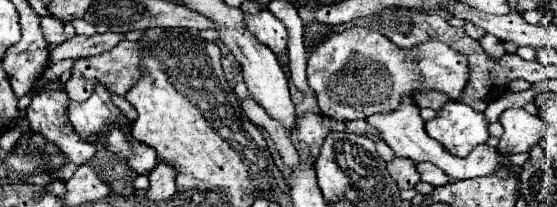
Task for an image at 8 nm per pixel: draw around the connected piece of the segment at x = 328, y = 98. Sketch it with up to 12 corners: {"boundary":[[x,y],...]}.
{"boundary":[[354,27],[308,57],[326,117],[368,119],[400,95],[460,101],[468,59],[446,43],[410,57]]}

